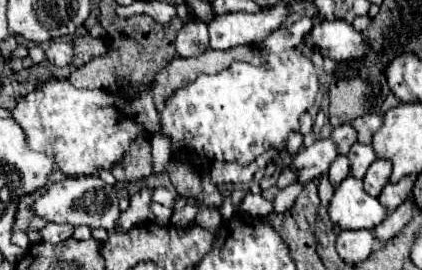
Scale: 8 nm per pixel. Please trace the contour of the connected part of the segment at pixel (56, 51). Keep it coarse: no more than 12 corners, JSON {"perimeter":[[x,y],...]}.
{"perimeter":[[51,41],[47,61],[65,67],[73,59],[71,43]]}

